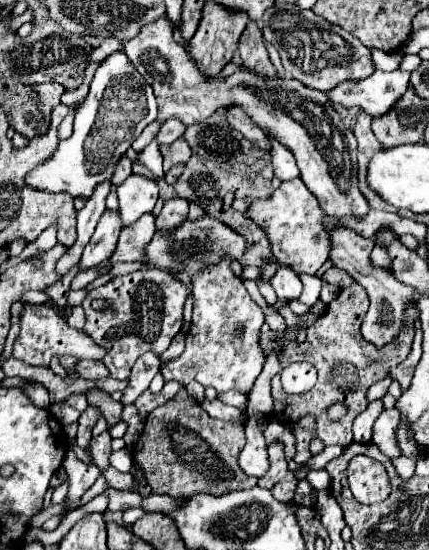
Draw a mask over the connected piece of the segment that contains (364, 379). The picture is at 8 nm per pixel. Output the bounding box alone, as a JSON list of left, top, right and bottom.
[272,280,412,450]

